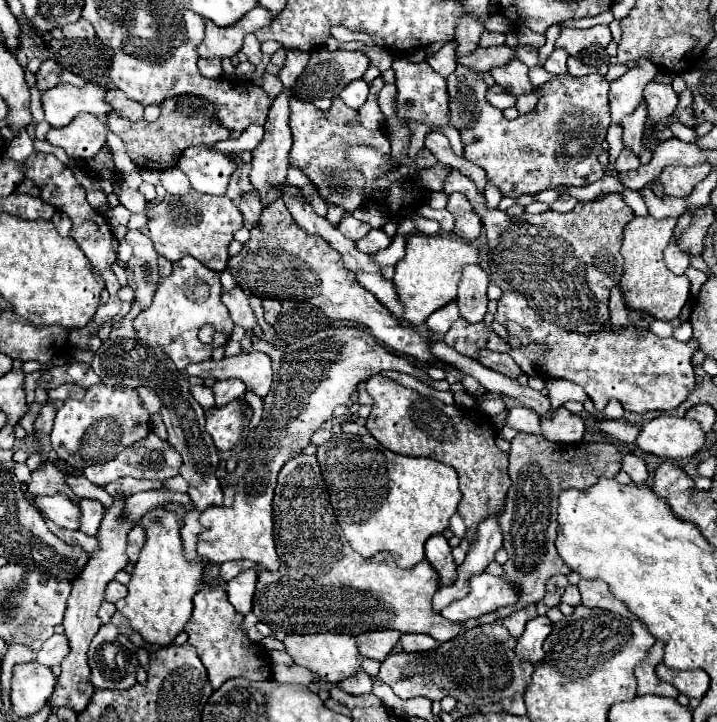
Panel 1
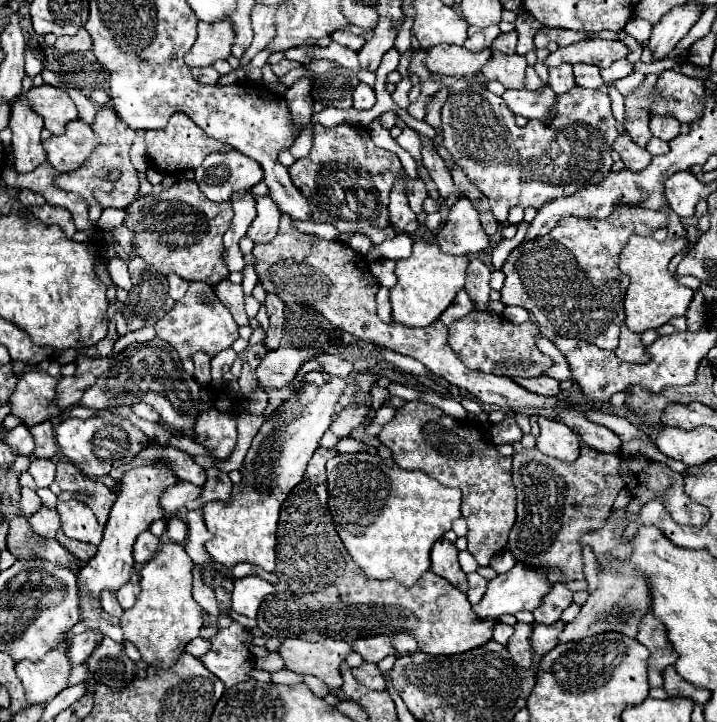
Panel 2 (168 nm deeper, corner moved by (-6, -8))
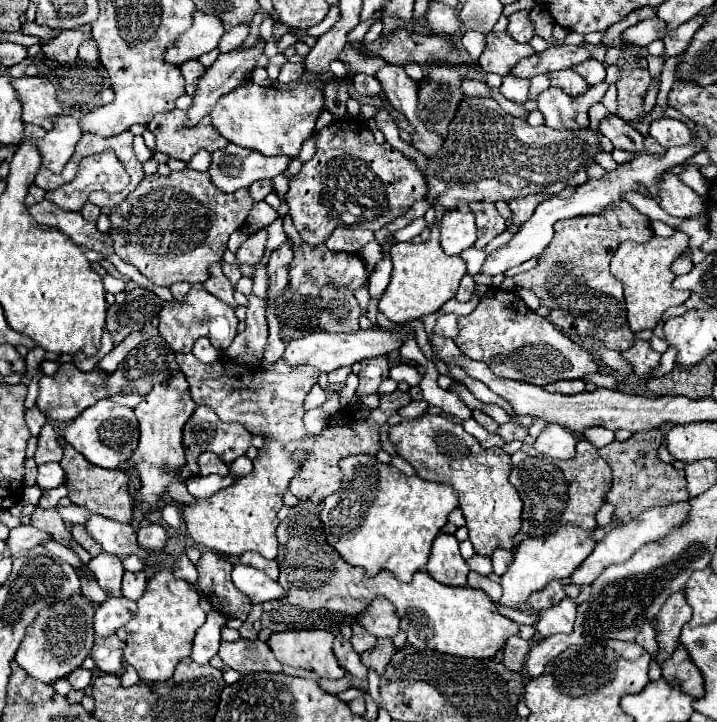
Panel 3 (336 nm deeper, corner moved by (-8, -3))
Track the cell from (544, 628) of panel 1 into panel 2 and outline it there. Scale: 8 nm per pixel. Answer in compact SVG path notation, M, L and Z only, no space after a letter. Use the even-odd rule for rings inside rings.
M534 625L530 641L532 641L532 649L538 655L546 655L556 647L556 637L558 633L564 629L564 625Z

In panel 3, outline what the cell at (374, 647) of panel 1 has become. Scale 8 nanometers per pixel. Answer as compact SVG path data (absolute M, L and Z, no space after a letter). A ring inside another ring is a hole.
M352 624L352 646L358 654L372 650L378 644L378 638L374 634L370 634L362 624Z

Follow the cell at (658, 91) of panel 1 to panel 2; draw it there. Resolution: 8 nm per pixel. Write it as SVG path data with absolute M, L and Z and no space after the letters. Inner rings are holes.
M652 115L650 129L652 129L652 135L654 137L658 137L662 141L672 141L680 133L680 121L674 119L674 117L658 117L658 115Z

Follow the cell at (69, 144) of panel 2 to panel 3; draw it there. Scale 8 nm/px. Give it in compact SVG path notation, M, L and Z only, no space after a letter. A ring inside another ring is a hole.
M62 114L60 118L52 118L52 122L54 128L38 140L38 146L42 152L42 164L54 174L60 174L76 150L82 136L82 126L72 114Z

